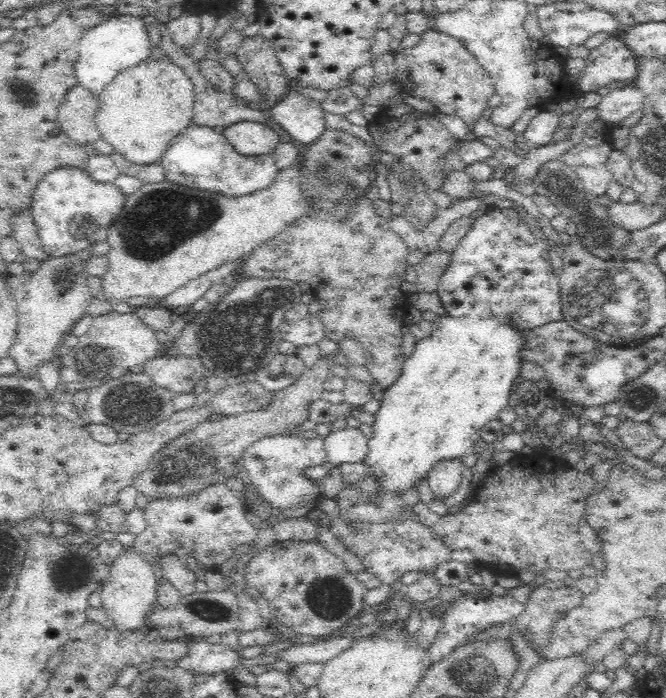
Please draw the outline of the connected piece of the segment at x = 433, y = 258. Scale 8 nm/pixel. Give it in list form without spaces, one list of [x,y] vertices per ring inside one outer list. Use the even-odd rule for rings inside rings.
[[[436,250],[428,253],[417,265],[414,265],[417,290],[419,292],[436,292],[449,260],[450,251]]]

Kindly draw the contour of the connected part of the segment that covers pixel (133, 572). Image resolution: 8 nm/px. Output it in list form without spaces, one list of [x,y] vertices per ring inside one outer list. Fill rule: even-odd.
[[[129,551],[121,555],[110,567],[109,581],[99,590],[102,608],[119,631],[138,631],[157,599],[158,584],[153,567],[142,555]]]

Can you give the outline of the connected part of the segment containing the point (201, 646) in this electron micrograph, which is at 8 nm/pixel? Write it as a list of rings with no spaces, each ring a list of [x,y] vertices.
[[[205,639],[187,643],[185,655],[176,661],[177,667],[193,675],[220,673],[242,666],[238,650],[228,648],[220,642],[208,643]]]

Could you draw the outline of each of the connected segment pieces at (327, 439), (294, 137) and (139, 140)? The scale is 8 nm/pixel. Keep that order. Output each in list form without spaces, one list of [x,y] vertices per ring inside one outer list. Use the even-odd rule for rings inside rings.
[[[347,426],[342,430],[331,431],[323,439],[327,460],[323,465],[304,468],[304,475],[315,481],[330,474],[330,470],[340,466],[340,464],[363,462],[369,453],[367,437],[358,427]]]
[[[290,92],[274,108],[274,122],[290,134],[292,142],[301,148],[312,144],[323,132],[325,121],[322,103],[306,99],[300,93]]]
[[[163,56],[154,60],[140,62],[137,66],[120,72],[99,95],[99,106],[95,115],[100,137],[113,146],[113,150],[124,156],[124,159],[138,165],[160,162],[161,156],[169,144],[188,127],[194,118],[195,92],[193,83],[182,68],[173,64],[169,58]]]

